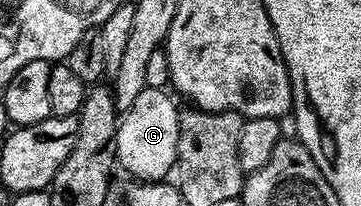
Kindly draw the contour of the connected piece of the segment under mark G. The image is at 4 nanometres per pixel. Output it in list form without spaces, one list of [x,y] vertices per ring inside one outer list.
[[[146,88],[135,98],[133,107],[122,115],[117,127],[116,152],[118,165],[141,182],[159,182],[172,173],[177,160],[178,105],[162,88]]]

